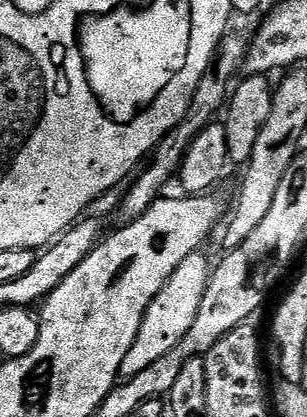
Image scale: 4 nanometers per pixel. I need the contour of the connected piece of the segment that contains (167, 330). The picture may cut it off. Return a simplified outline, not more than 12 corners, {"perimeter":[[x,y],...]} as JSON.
{"perimeter":[[180,262],[144,314],[121,375],[140,374],[192,330],[212,265]]}

